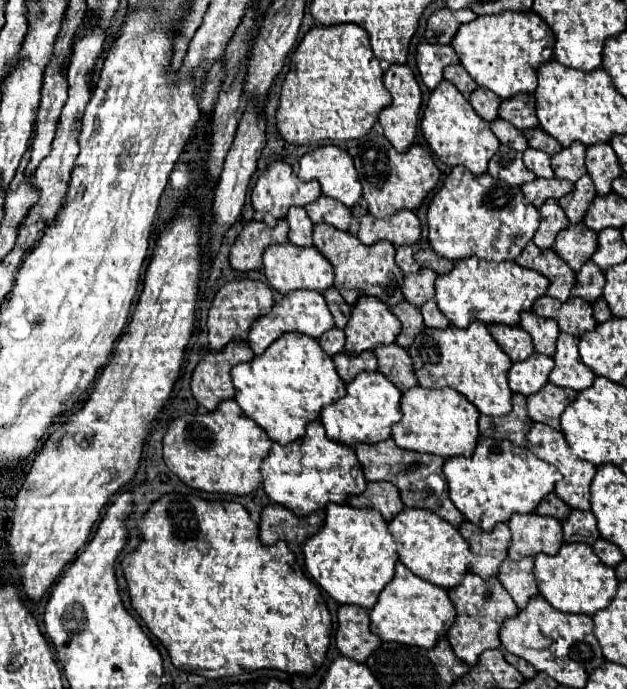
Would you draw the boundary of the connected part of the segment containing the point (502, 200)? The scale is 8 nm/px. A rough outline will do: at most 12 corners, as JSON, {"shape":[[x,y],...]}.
{"shape":[[453,168],[431,248],[515,260],[539,228],[521,188]]}

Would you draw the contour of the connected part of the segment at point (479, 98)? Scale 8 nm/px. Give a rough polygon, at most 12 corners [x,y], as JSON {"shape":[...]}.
{"shape":[[487,88],[469,96],[473,110],[487,122],[499,118],[501,100]]}

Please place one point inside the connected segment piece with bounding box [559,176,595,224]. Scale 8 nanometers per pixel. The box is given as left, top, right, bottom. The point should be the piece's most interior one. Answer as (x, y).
(575, 205)

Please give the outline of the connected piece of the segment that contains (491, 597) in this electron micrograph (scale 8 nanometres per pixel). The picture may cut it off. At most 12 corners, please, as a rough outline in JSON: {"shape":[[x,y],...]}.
{"shape":[[473,572],[449,598],[447,638],[475,666],[501,646],[499,630],[519,608],[497,578]]}

